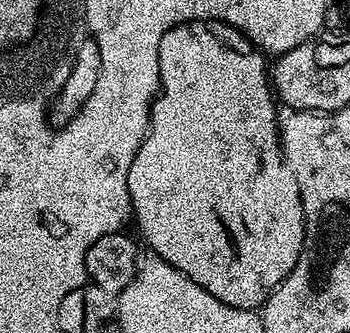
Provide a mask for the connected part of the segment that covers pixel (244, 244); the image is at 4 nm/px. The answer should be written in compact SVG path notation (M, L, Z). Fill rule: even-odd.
M216 20L183 22L179 26L168 27L162 34L165 35L159 38L157 48L161 84L155 95L155 112L149 115L149 129L129 169L129 197L132 213L135 218L137 214L137 226L141 229L142 236L149 241L149 246L153 249L150 251L156 257L186 274L192 282L199 284L223 304L237 306L240 310L264 307L266 298L295 268L301 255L301 245L305 243L305 213L301 207L301 193L295 176L289 171L281 153L277 110L273 106L265 106L260 110L259 107L249 103L249 94L270 93L271 78L267 73L267 62L265 66L266 55L258 52L241 31ZM260 114L265 117L265 163L261 163L261 130L257 127L257 117Z

